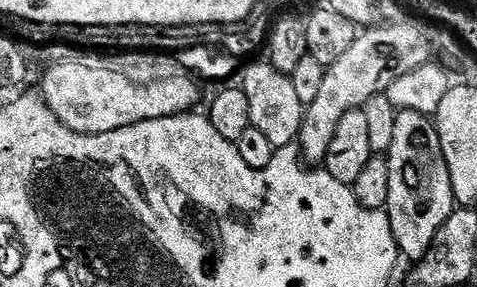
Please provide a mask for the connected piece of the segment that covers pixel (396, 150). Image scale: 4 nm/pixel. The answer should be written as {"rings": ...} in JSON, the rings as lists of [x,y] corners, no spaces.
{"rings":[[[417,111],[397,112],[393,143],[385,156],[389,163],[389,199],[385,212],[391,220],[393,239],[404,258],[424,257],[437,231],[441,231],[457,208],[449,167],[441,151],[441,139],[434,120]]]}

